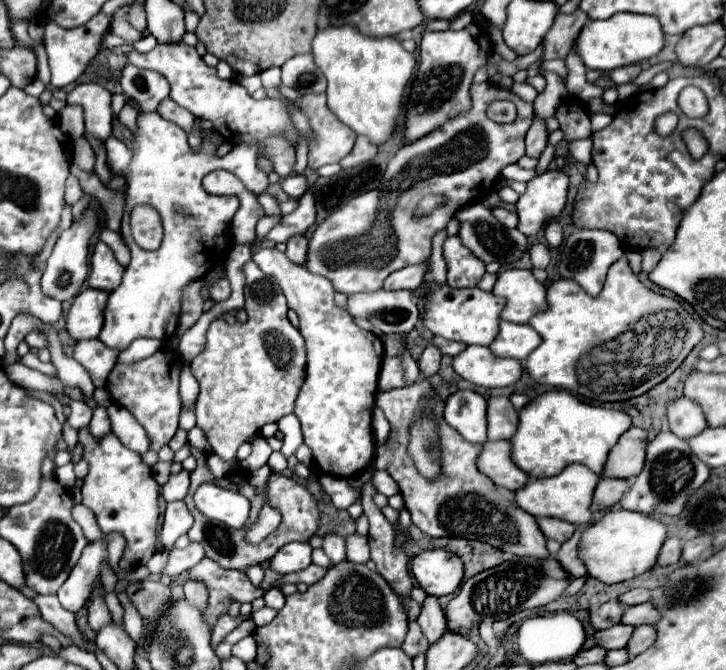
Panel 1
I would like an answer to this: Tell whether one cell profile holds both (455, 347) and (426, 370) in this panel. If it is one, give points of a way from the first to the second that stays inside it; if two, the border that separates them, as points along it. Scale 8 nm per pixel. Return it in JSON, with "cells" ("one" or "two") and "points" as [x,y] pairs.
{"cells":"two","points":[[430,343],[433,346],[436,346],[442,352],[442,355]]}

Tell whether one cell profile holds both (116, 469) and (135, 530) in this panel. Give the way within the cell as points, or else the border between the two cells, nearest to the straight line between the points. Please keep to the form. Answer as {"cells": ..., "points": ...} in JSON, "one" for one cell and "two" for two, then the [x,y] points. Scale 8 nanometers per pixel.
{"cells":"one","points":[[134,505]]}

